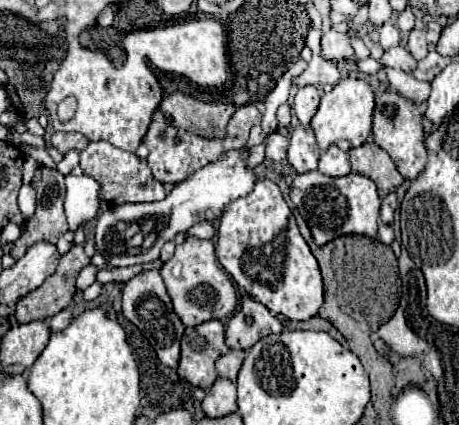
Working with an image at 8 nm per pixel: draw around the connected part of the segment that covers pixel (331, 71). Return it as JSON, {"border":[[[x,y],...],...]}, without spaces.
{"border":[[[310,31],[308,35],[308,45],[312,47],[312,61],[308,63],[308,67],[292,79],[292,83],[296,87],[306,87],[306,85],[336,85],[340,81],[340,71],[336,65],[324,61],[320,57],[320,31]]]}

